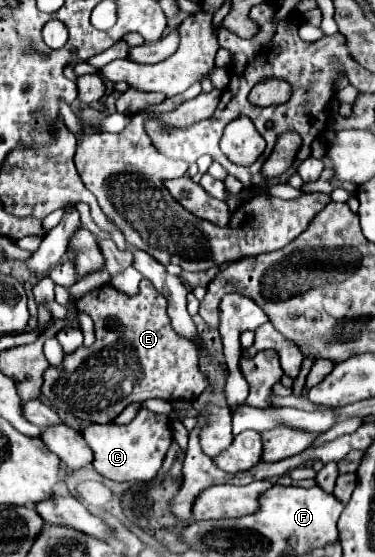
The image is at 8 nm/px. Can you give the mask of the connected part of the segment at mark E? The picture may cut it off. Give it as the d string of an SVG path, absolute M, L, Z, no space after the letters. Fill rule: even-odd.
M149 279L141 281L141 291L135 297L127 297L113 287L99 287L83 295L79 303L81 311L95 323L97 341L91 347L79 347L75 353L65 355L59 367L49 367L49 371L45 371L41 391L51 407L91 423L109 423L135 401L145 401L151 397L165 401L195 401L197 395L201 395L205 389L205 379L199 373L199 347L173 331L167 317L167 299L153 287L153 283L149 283Z

